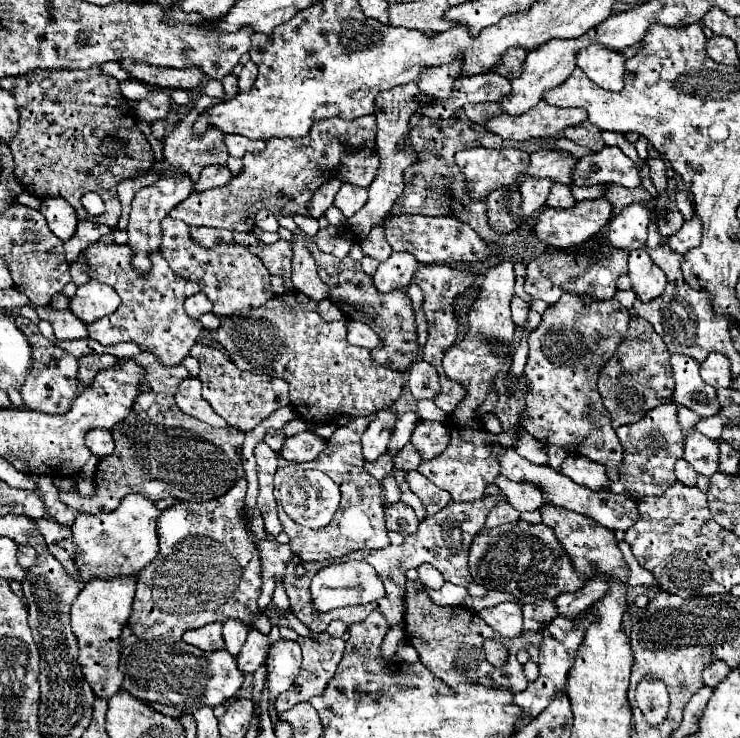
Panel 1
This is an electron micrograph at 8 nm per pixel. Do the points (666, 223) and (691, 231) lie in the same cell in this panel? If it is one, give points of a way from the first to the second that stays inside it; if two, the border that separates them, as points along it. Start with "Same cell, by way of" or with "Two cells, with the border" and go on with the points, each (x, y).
Two cells, with the border (670, 237), (675, 235), (677, 231), (681, 230), (681, 227), (683, 226), (683, 223), (686, 220)

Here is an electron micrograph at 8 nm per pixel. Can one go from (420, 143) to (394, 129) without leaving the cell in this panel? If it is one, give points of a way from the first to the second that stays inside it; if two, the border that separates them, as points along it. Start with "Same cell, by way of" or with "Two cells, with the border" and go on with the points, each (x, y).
Two cells, with the border (392, 215), (393, 205), (404, 191), (404, 172), (406, 172), (407, 167), (410, 167), (417, 160), (417, 156), (411, 149), (409, 141), (410, 129)

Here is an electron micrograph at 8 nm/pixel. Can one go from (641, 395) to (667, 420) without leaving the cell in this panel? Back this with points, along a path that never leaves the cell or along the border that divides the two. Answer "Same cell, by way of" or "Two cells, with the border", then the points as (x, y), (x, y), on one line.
Two cells, with the border (616, 430), (623, 425), (638, 423), (655, 407), (674, 402)

